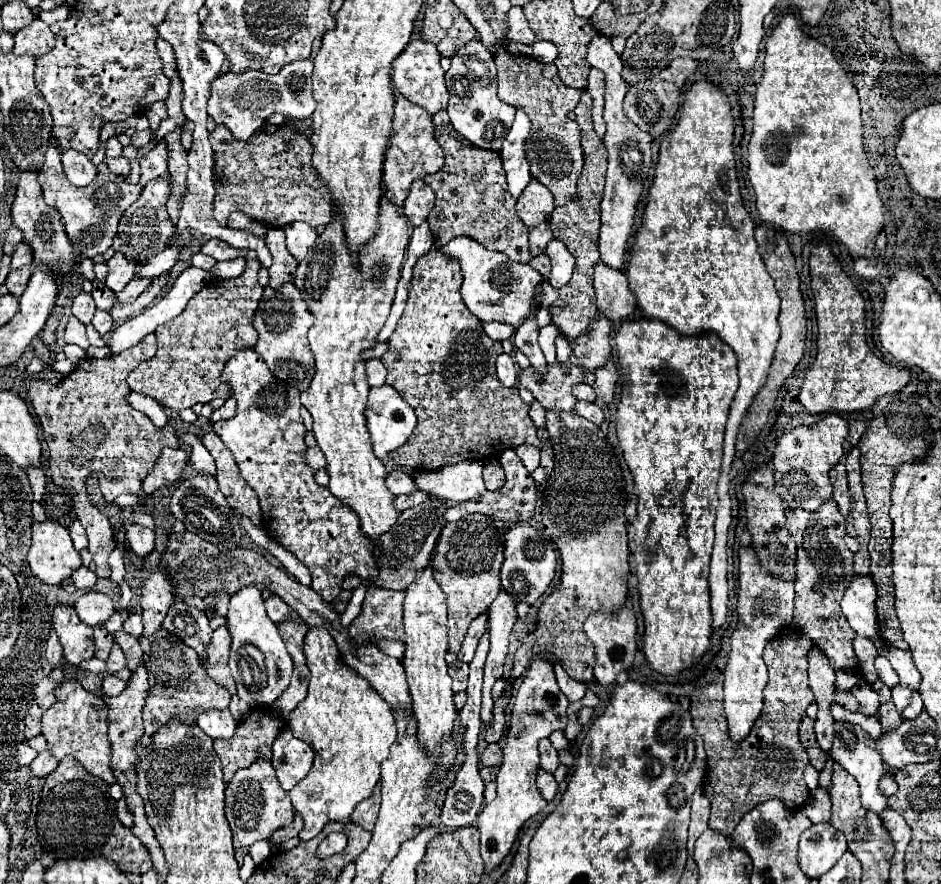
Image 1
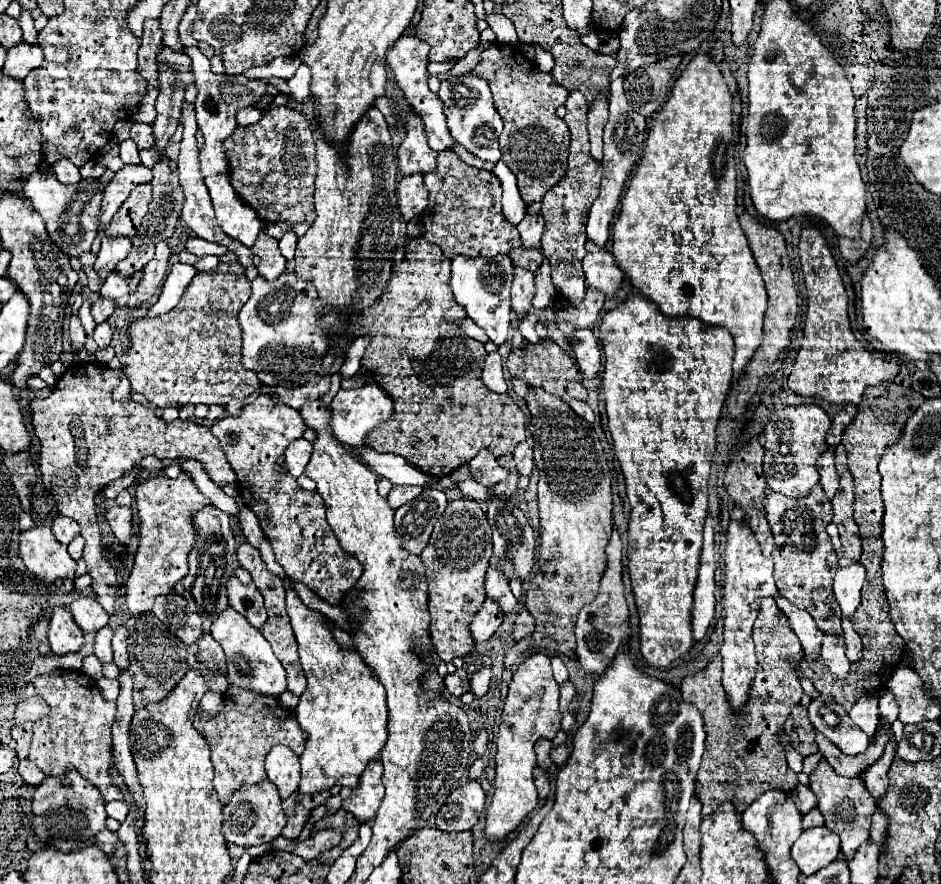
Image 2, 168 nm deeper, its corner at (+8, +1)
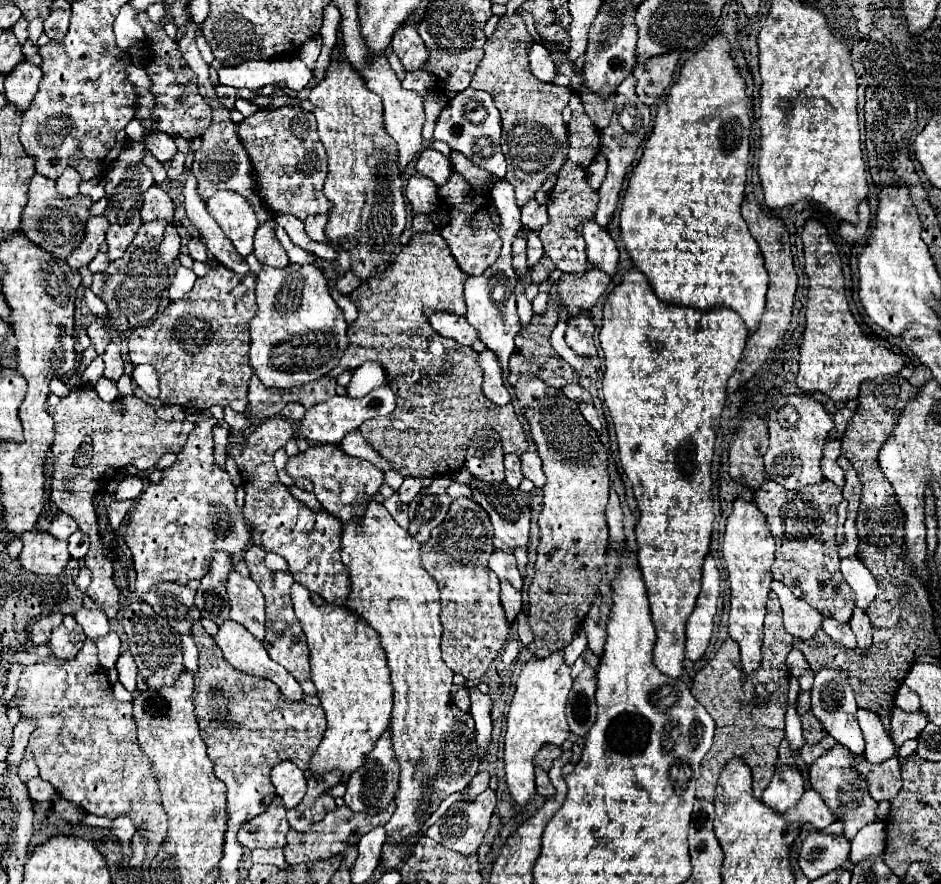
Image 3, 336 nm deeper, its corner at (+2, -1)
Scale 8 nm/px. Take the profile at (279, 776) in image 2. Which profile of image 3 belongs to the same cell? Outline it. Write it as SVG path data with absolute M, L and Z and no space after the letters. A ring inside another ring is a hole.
M289 760L279 762L271 770L271 784L275 786L275 794L283 800L285 808L295 808L305 796L307 776L301 768L291 764Z

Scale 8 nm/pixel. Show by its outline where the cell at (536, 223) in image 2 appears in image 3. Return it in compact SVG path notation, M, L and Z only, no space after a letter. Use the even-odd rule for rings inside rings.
M529 200L525 206L521 206L521 224L531 230L539 230L543 224L547 224L547 208L543 204L537 204L535 200Z

